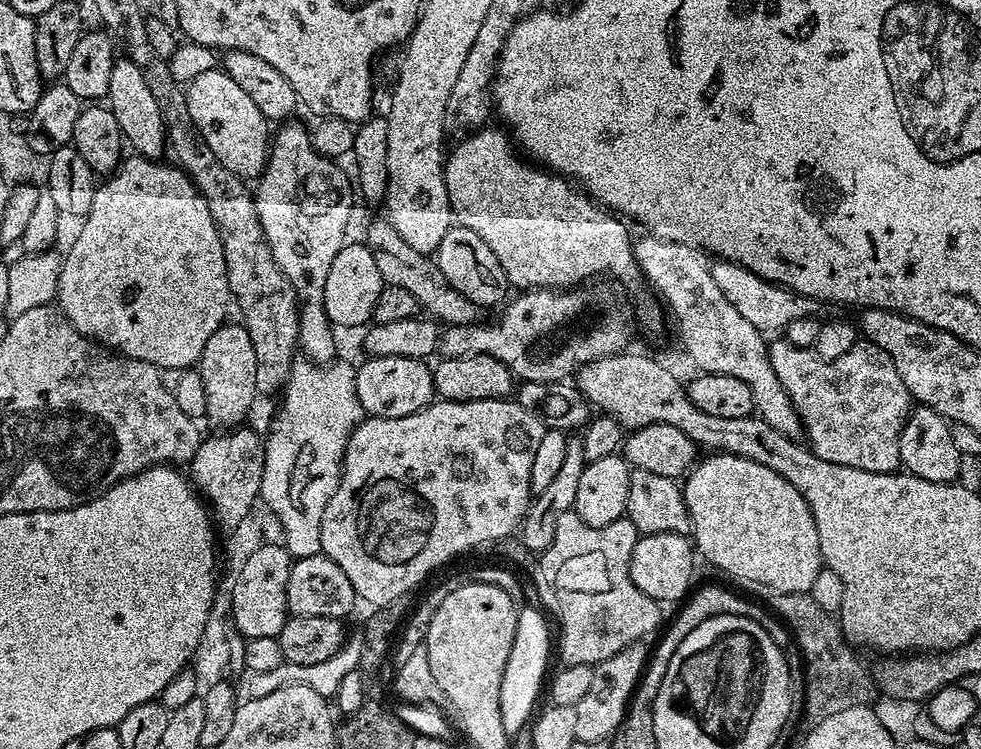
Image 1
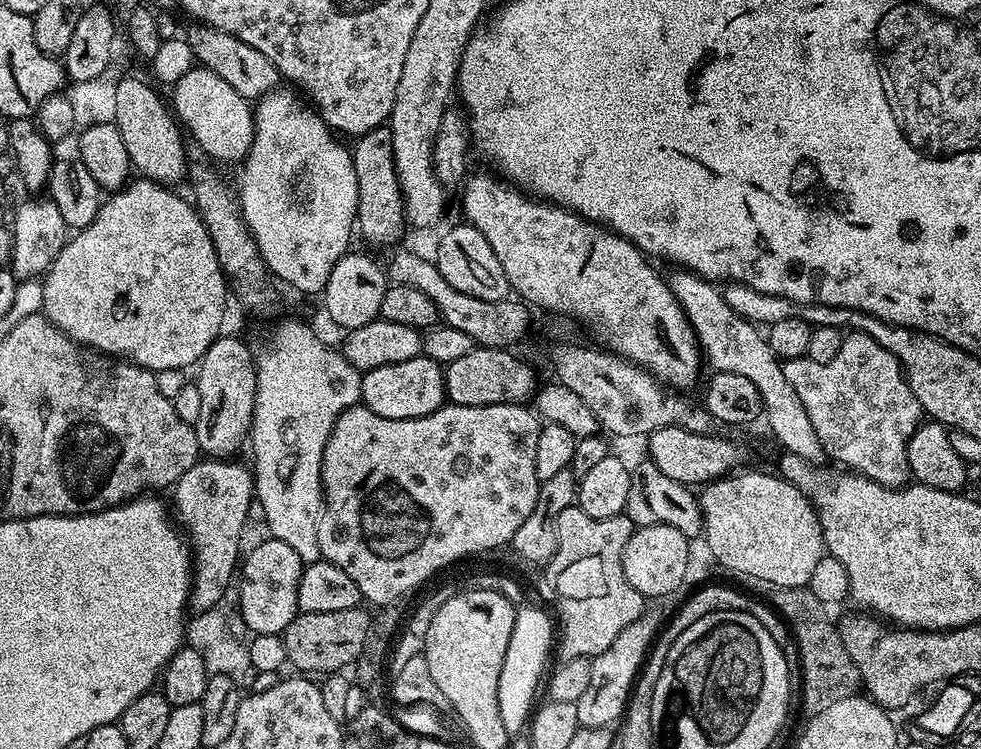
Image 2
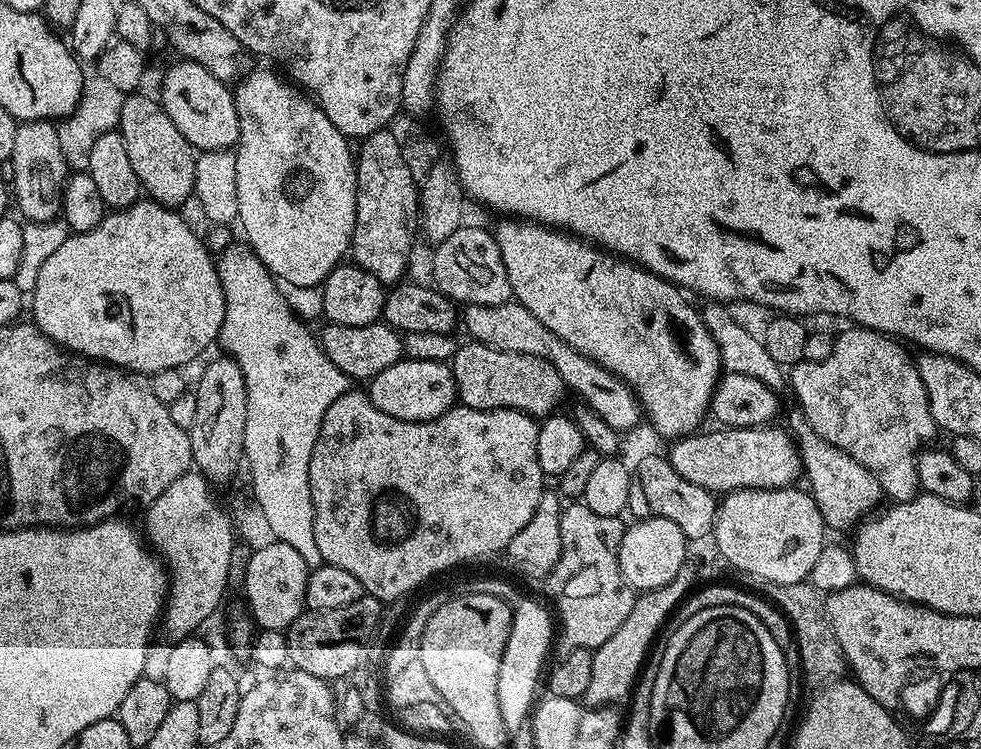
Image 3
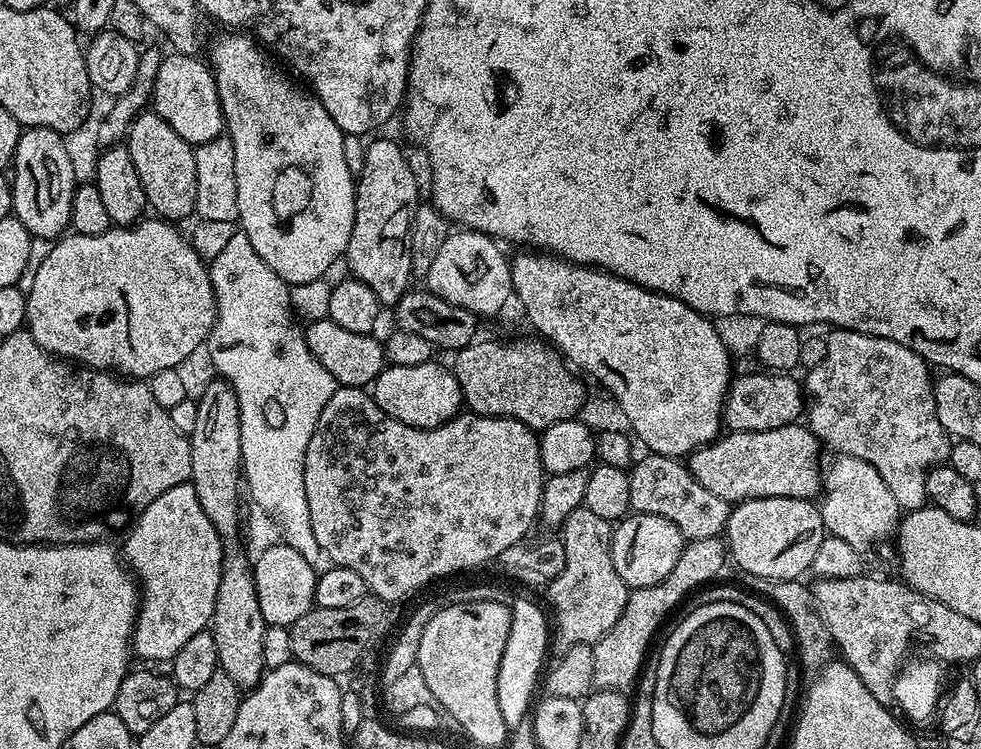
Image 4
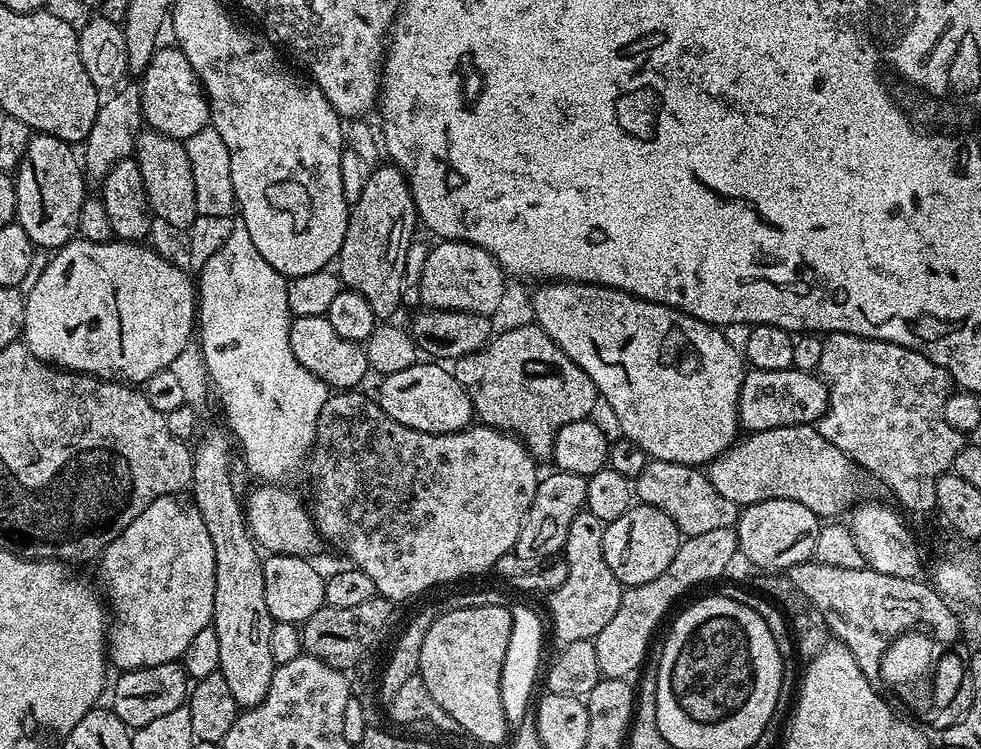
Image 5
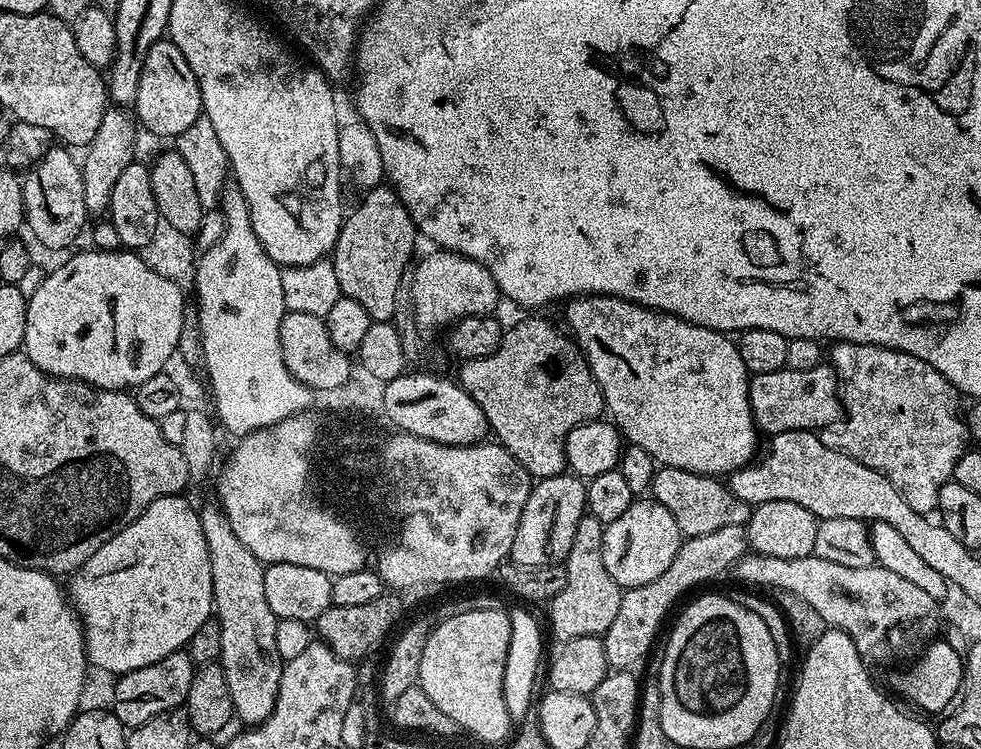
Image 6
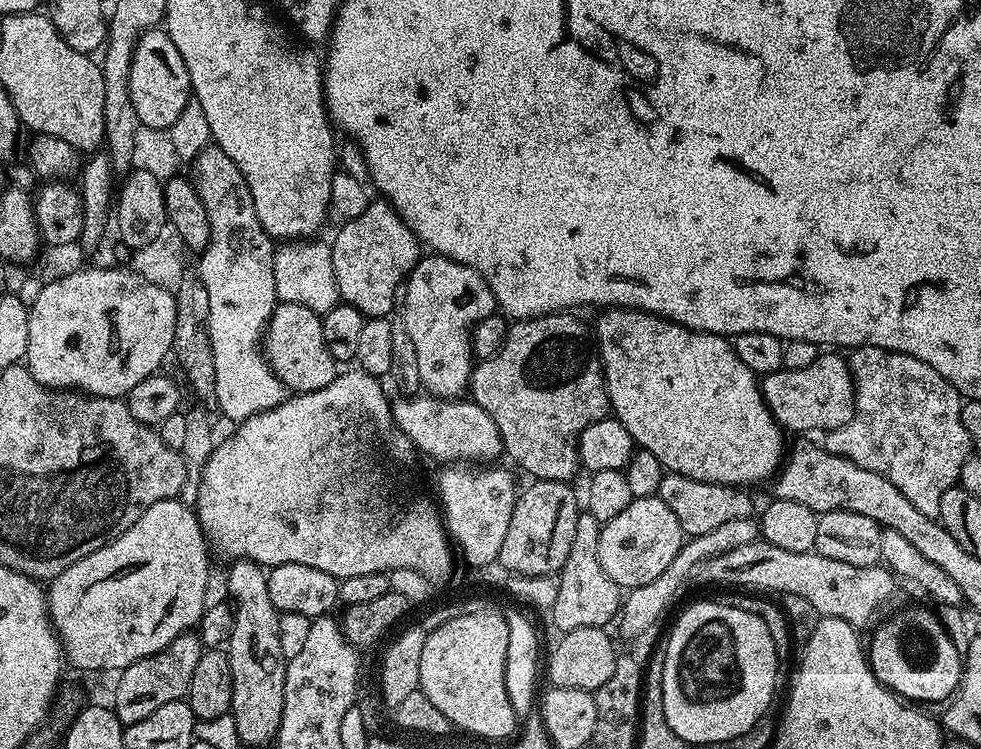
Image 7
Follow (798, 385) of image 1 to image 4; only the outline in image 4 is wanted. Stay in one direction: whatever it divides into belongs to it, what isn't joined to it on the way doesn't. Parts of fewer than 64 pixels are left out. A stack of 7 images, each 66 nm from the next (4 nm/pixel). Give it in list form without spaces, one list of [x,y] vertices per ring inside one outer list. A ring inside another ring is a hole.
[[[845,328],[829,333],[826,336],[826,358],[822,358],[818,366],[807,369],[805,376],[808,377],[802,380],[802,387],[810,401],[806,412],[807,427],[812,429],[821,445],[828,447],[829,444],[833,453],[853,455],[870,462],[870,466],[878,470],[882,482],[886,482],[890,494],[894,494],[901,509],[925,507],[929,503],[926,494],[928,472],[947,461],[948,451],[954,443],[942,422],[938,422],[932,389],[934,376],[928,373],[928,361],[890,338],[851,332]]]

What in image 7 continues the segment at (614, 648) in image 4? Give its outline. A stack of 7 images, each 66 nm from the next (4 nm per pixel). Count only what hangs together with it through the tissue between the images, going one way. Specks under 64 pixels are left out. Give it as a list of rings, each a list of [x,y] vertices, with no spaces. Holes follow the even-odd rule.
[[[752,516],[746,518],[733,518],[730,522],[725,522],[723,526],[718,526],[710,530],[707,534],[685,539],[684,545],[678,550],[674,562],[654,578],[654,582],[646,582],[646,586],[627,589],[622,600],[622,607],[618,613],[618,625],[628,636],[640,636],[668,607],[672,604],[672,599],[680,592],[680,587],[684,584],[684,579],[692,571],[699,569],[705,560],[714,558],[718,554],[726,554],[726,550],[738,550],[738,546],[750,546],[757,543],[760,536],[760,525]]]

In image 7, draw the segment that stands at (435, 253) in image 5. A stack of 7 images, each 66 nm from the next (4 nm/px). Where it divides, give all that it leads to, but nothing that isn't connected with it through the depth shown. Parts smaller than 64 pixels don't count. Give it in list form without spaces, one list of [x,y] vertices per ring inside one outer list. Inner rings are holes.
[[[421,255],[403,285],[406,298],[402,302],[402,327],[414,341],[418,357],[418,381],[425,393],[456,398],[469,387],[474,367],[472,328],[482,318],[493,315],[498,305],[490,286],[470,266],[445,256]]]

